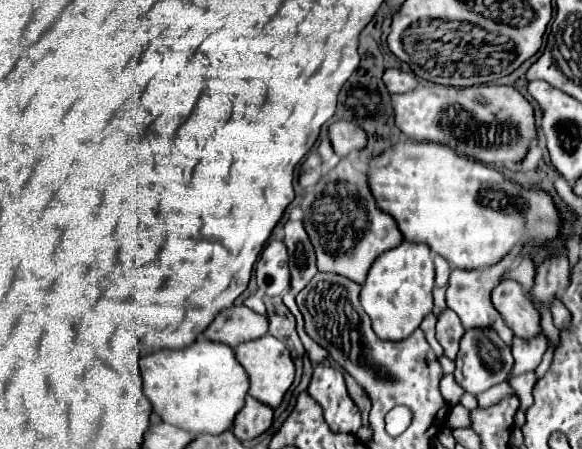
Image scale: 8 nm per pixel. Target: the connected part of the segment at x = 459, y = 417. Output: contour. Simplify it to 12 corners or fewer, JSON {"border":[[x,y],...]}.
{"border":[[461,404],[450,406],[446,425],[451,430],[469,428],[469,411]]}

